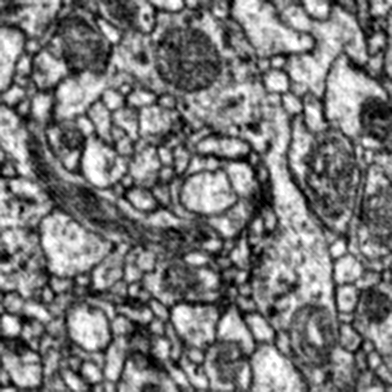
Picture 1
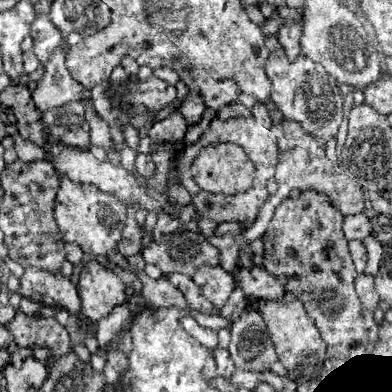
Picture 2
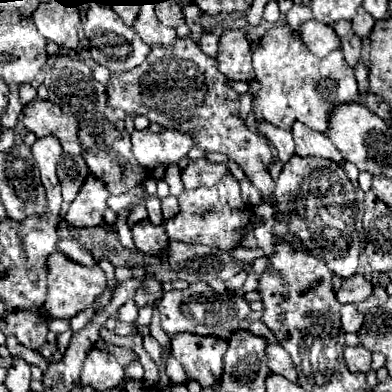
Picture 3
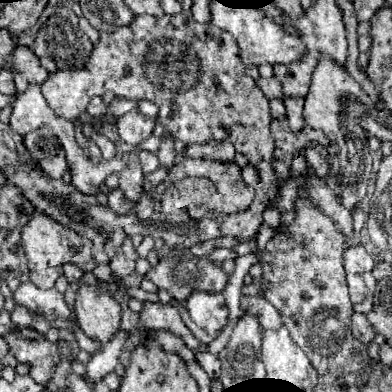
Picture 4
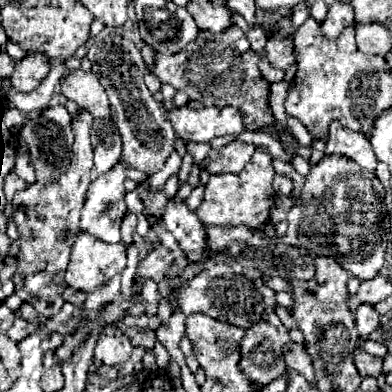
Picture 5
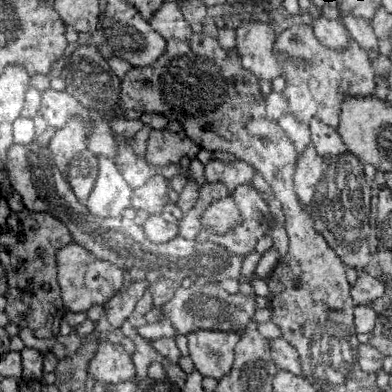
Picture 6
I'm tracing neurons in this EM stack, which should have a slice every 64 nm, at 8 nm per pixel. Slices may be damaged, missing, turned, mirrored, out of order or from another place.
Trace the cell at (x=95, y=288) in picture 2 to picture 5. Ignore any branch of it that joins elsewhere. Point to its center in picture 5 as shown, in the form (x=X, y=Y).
(x=114, y=347)

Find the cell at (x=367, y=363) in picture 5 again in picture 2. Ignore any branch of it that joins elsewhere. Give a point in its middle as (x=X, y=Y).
(x=365, y=285)

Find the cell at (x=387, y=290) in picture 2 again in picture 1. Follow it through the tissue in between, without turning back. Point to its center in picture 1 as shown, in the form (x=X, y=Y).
(x=380, y=318)

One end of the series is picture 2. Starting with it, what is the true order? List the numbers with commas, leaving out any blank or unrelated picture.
2, 4, 1, 6, 3, 5

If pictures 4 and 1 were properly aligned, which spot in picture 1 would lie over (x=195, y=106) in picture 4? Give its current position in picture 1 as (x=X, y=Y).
(x=210, y=99)

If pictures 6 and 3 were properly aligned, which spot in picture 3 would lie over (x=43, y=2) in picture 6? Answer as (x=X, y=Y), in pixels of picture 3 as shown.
(x=21, y=8)

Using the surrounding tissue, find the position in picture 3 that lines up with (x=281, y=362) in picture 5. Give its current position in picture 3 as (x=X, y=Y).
(x=271, y=372)

